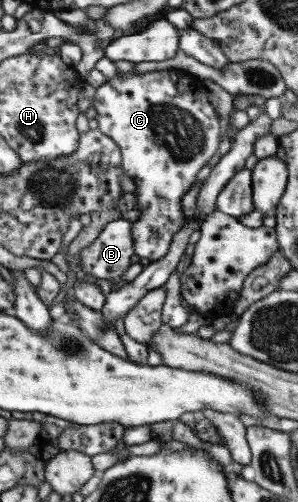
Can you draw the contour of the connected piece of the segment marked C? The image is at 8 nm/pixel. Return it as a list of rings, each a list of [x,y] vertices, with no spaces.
[[[175,69],[114,76],[97,88],[93,107],[97,112],[98,128],[120,145],[124,171],[135,184],[133,209],[139,210],[140,215],[132,223],[134,253],[148,261],[162,259],[184,221],[180,204],[182,196],[194,184],[196,173],[218,150],[218,119],[205,96],[204,86],[198,76]]]

